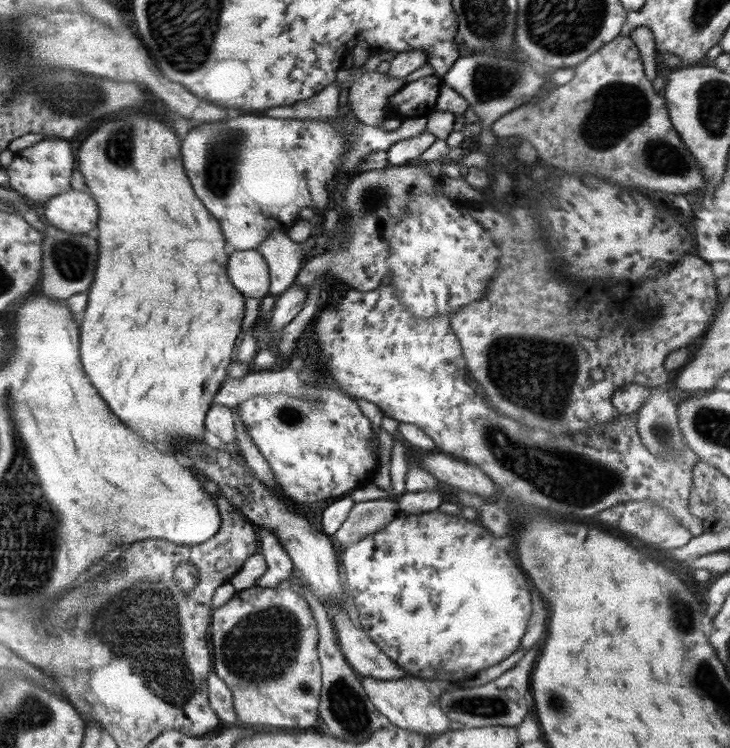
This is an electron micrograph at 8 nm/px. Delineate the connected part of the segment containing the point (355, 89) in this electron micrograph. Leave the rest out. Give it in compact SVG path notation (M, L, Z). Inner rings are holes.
M378 71L365 73L350 87L347 108L366 126L381 128L382 121L389 114L390 96L405 83L405 78L392 79Z

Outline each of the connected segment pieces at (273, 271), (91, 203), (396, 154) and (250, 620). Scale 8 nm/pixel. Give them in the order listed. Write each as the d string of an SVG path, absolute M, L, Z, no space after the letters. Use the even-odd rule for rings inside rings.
M284 229L273 230L256 249L267 262L270 273L269 295L278 296L294 284L306 254L314 248L314 237L303 243L292 241Z
M71 188L51 197L44 204L46 224L61 228L70 234L89 234L95 232L98 220L98 205L87 192Z
M425 128L424 132L412 138L395 142L387 150L389 166L397 167L417 163L421 154L428 150L436 140L437 138Z
M257 585L236 591L228 602L212 610L208 636L214 654L214 672L228 684L234 694L233 707L237 720L258 726L266 724L306 730L310 726L314 727L319 717L318 704L322 688L321 664L317 652L319 634L310 605L303 595L279 587L264 590Z

